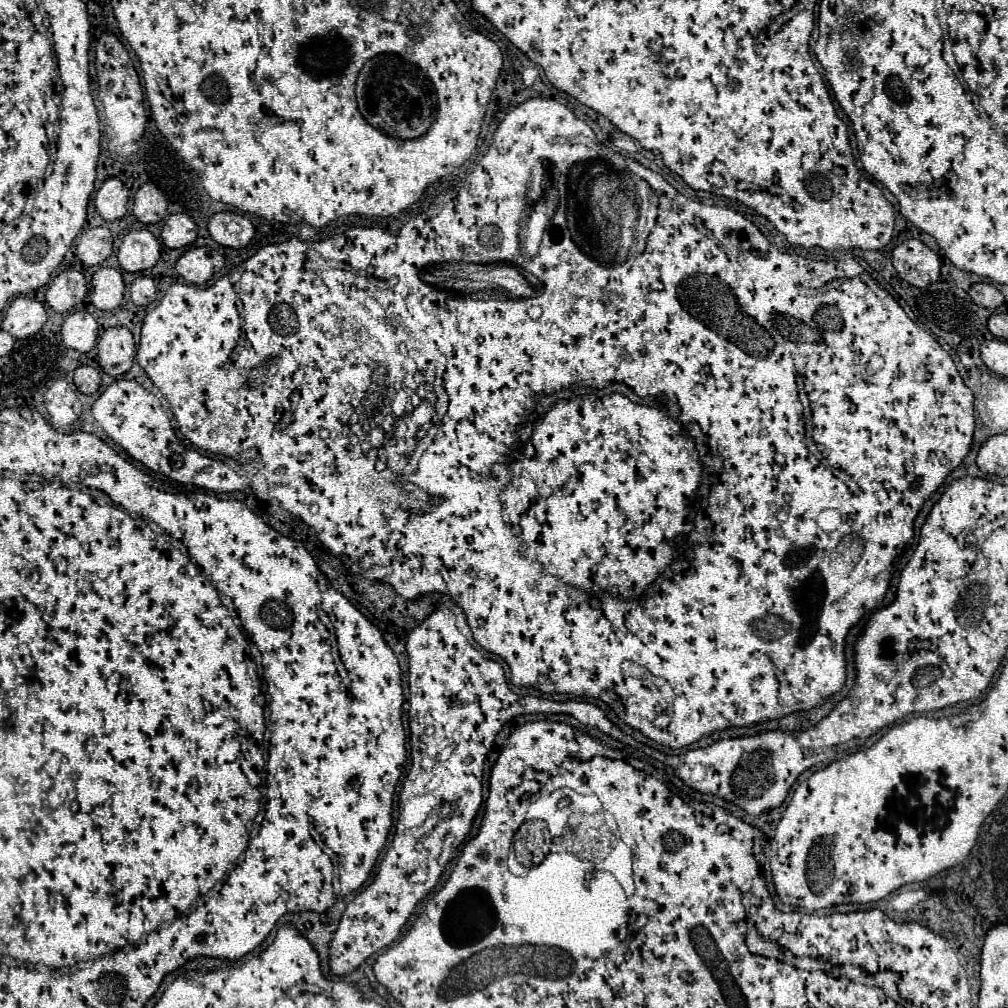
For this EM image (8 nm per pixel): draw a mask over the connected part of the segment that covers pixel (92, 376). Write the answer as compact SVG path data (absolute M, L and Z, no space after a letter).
M78 366L74 372L74 386L82 394L94 394L100 388L100 374L92 366Z

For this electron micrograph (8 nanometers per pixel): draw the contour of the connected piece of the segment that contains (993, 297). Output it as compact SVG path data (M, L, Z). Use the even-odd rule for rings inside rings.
M988 282L972 284L972 288L970 288L968 294L970 294L970 298L972 298L976 304L980 304L980 306L984 306L984 308L990 308L990 310L998 308L998 306L1004 302L1002 292L1000 292L994 284L988 284Z

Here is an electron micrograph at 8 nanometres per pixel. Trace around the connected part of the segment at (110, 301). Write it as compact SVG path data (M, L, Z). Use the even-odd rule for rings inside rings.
M102 266L94 276L92 276L92 292L90 292L90 302L98 310L114 310L124 296L124 280L120 270Z

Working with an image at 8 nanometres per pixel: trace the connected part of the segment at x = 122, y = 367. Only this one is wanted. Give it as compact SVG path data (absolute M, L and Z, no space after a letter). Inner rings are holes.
M108 328L98 340L98 364L114 378L130 370L136 355L136 342L128 328Z

